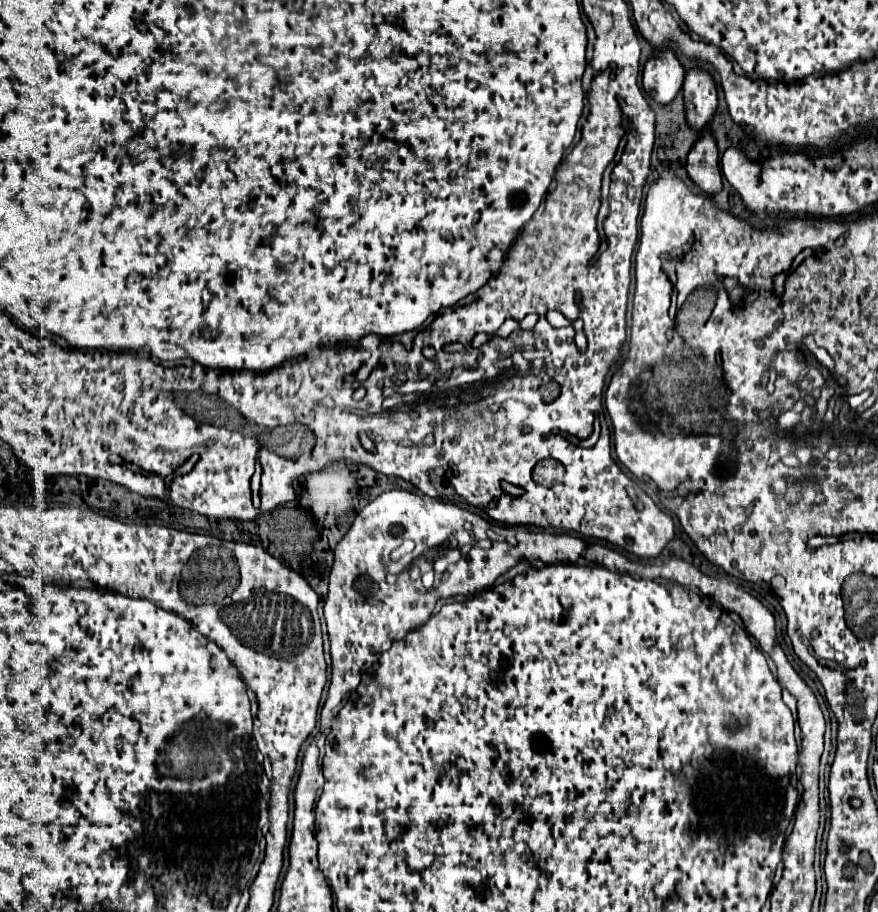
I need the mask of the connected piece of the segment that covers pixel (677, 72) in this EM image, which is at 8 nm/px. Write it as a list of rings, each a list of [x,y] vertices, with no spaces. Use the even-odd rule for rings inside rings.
[[[671,48],[661,50],[645,62],[643,88],[659,104],[669,104],[683,86],[685,70]]]

